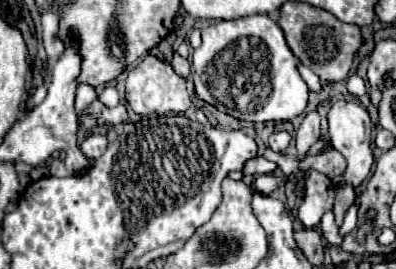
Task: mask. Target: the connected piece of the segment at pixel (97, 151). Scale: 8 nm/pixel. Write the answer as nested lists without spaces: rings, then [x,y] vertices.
[[[92,134],[92,136],[88,136],[88,138],[80,144],[84,156],[86,156],[86,158],[92,158],[92,160],[100,158],[100,156],[104,154],[106,146],[108,146],[108,138],[102,136],[102,134]]]

